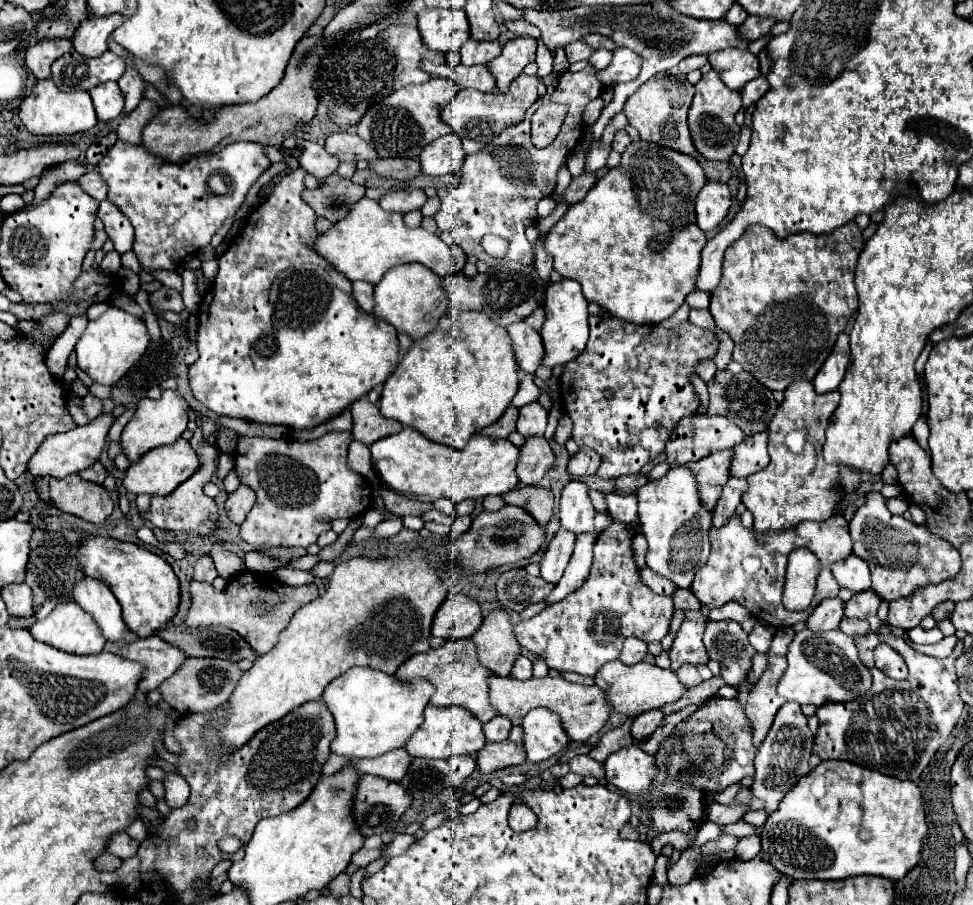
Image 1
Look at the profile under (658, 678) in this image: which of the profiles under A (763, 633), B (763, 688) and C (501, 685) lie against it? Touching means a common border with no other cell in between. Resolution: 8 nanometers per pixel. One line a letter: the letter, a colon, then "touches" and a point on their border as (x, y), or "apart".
A: apart
B: apart
C: touches (603, 696)

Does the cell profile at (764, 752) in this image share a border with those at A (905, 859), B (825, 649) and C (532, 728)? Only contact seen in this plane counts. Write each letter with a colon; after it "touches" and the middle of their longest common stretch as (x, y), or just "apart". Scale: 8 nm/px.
A: touches (788, 791)
B: touches (794, 701)
C: apart

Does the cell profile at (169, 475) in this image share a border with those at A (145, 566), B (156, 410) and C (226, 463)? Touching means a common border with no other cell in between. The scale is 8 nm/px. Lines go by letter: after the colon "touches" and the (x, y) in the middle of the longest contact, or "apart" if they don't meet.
A: apart
B: touches (155, 447)
C: apart

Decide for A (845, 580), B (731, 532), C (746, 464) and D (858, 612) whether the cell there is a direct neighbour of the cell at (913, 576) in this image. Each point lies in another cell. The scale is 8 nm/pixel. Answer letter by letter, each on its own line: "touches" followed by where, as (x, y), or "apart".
A: touches (868, 566)
B: touches (850, 537)
C: apart
D: touches (876, 594)

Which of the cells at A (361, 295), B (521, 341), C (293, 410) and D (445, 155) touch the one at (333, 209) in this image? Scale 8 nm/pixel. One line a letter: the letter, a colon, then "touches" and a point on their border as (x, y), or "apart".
A: apart
B: apart
C: touches (308, 204)
D: apart

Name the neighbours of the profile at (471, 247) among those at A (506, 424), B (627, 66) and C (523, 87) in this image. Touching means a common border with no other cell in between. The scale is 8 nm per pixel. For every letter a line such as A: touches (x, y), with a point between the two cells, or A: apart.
A: apart
B: touches (599, 80)
C: touches (495, 137)

